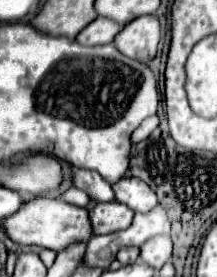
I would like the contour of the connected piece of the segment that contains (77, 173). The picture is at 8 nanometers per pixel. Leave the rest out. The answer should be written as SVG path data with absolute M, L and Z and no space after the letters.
M74 169L74 185L78 189L82 189L84 193L88 193L90 203L88 203L88 211L92 207L96 207L98 203L106 203L106 201L114 201L114 191L112 191L112 183L108 183L102 175L98 175L96 171L88 171L88 169Z

